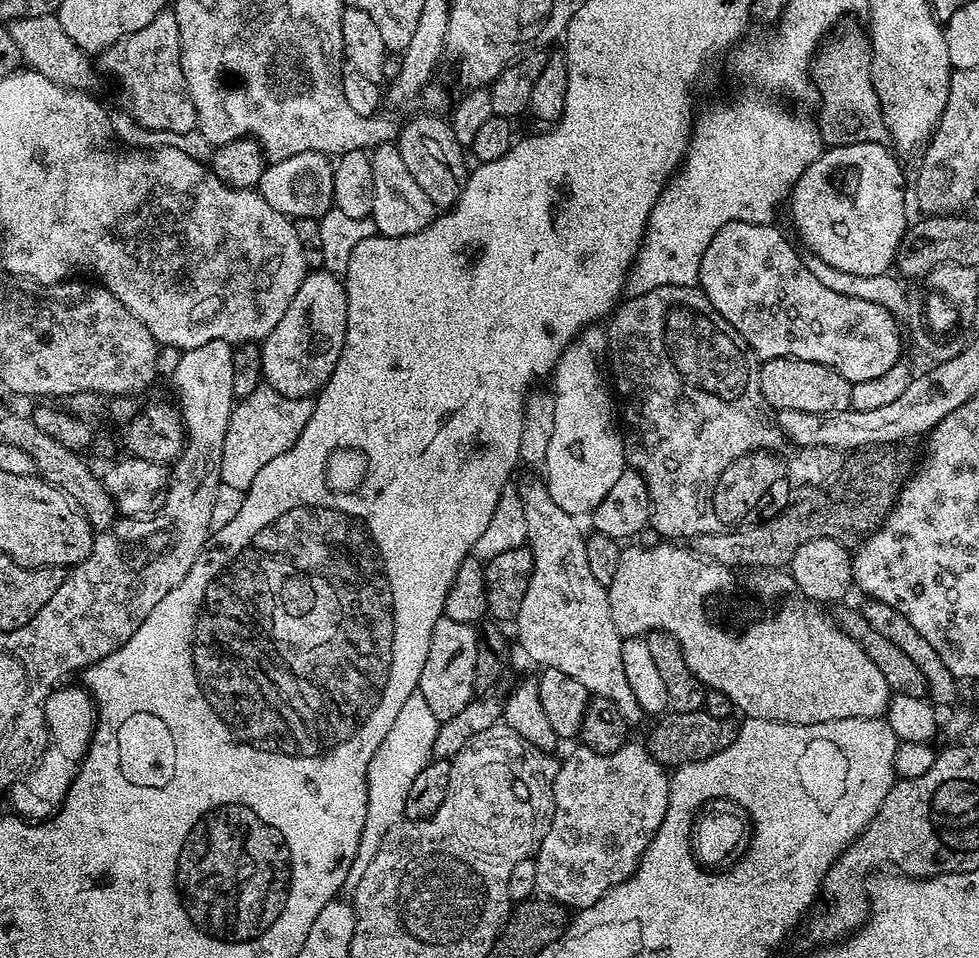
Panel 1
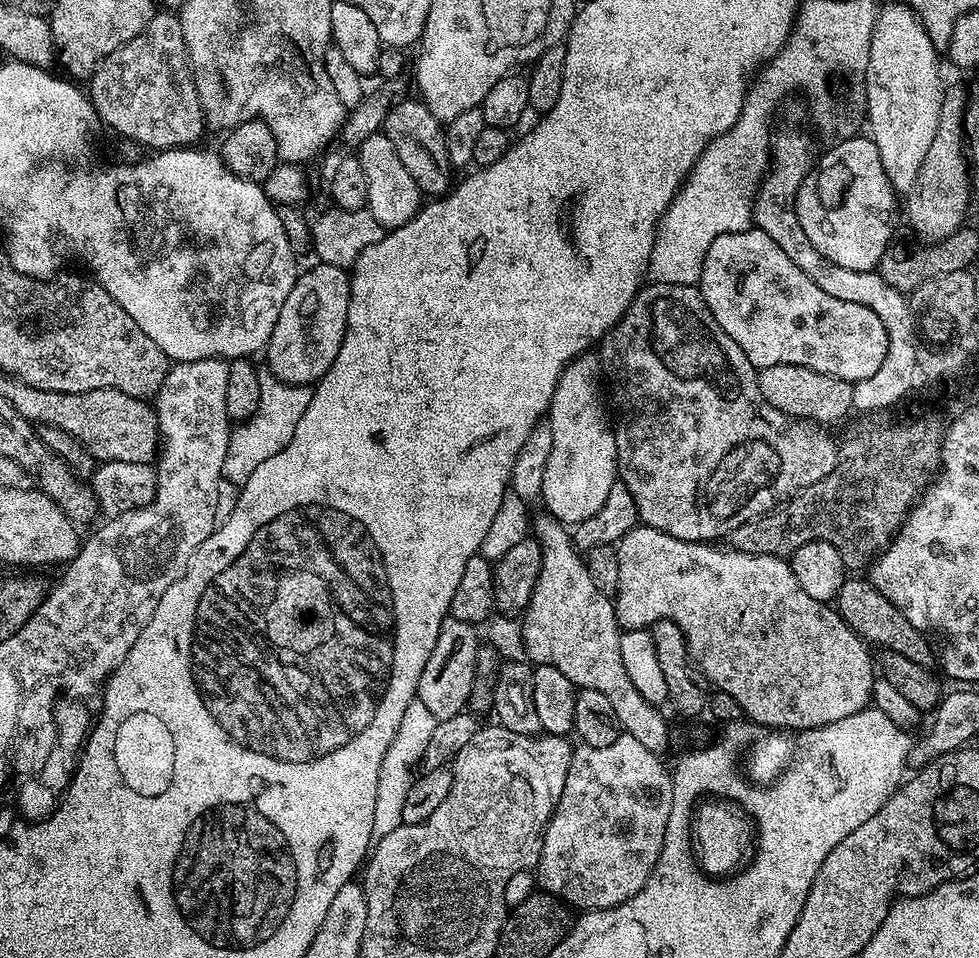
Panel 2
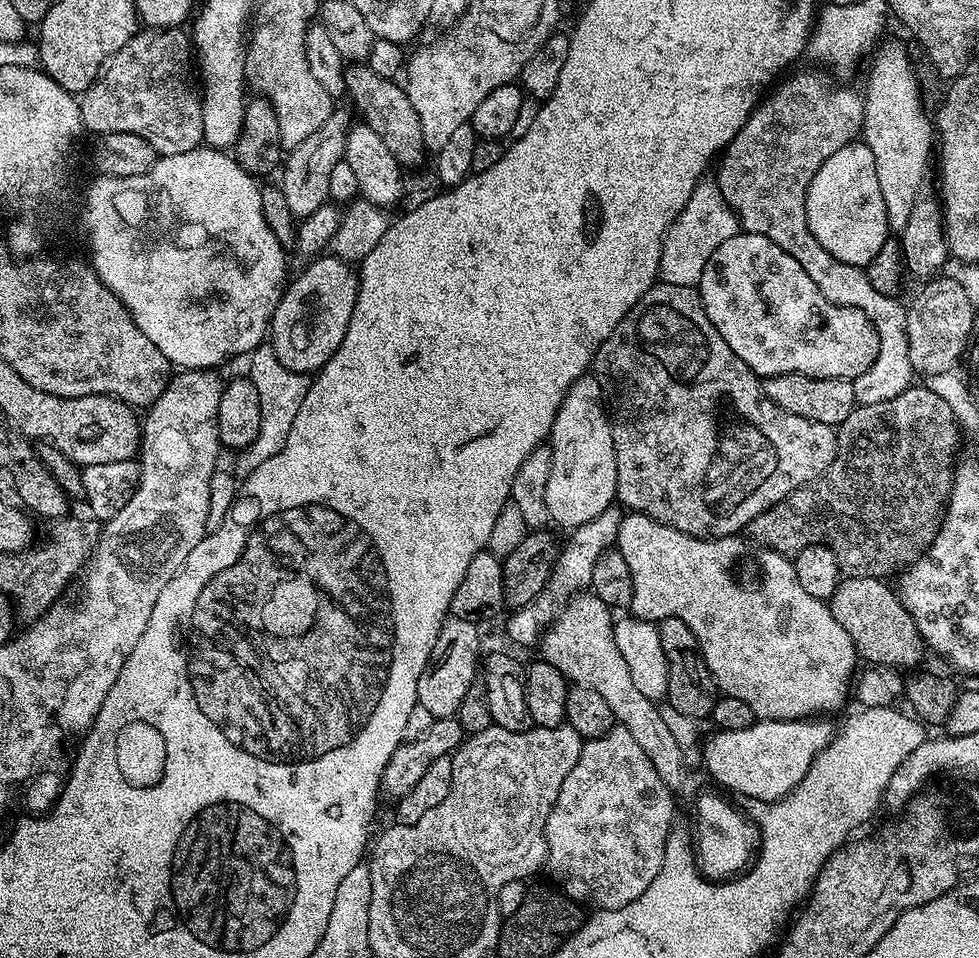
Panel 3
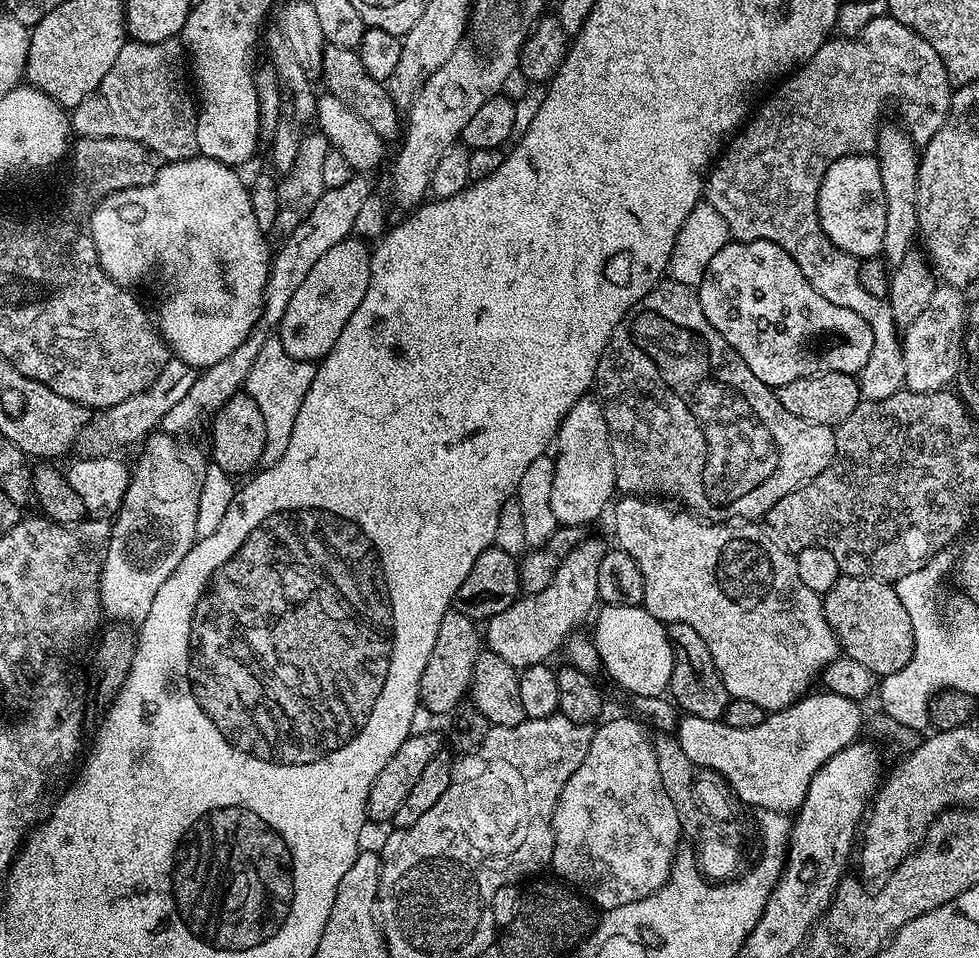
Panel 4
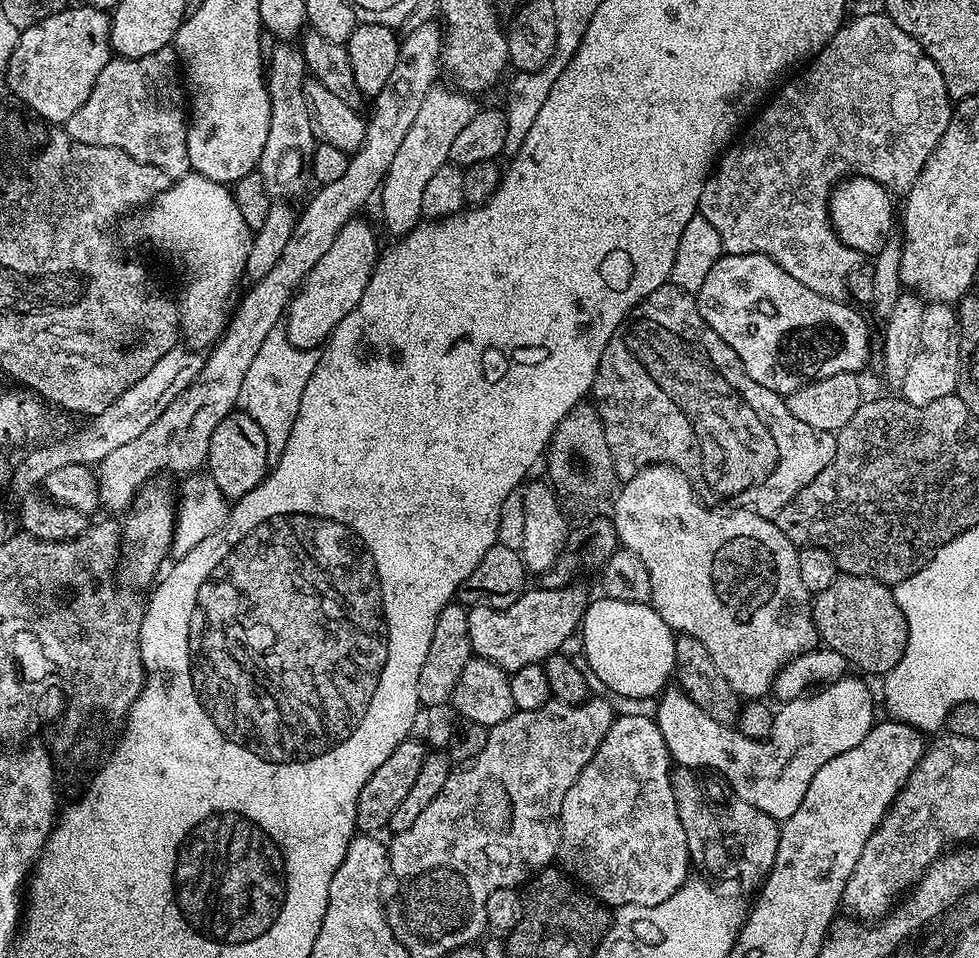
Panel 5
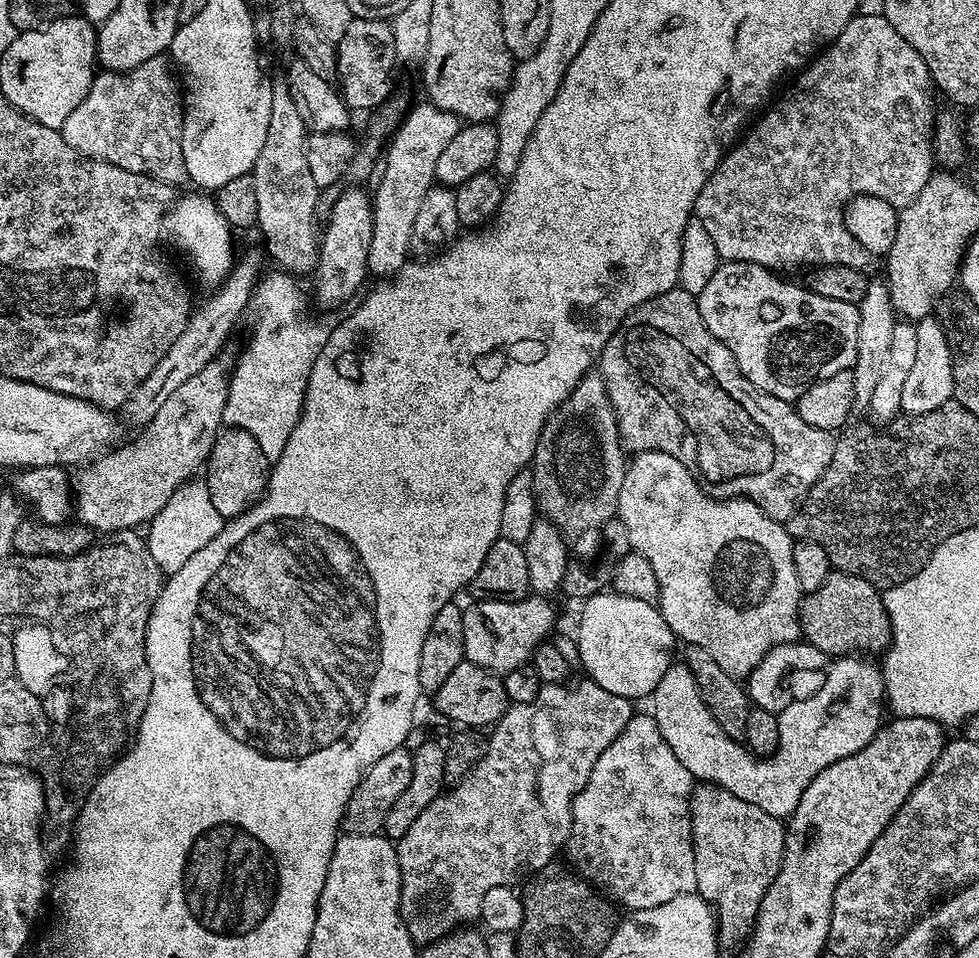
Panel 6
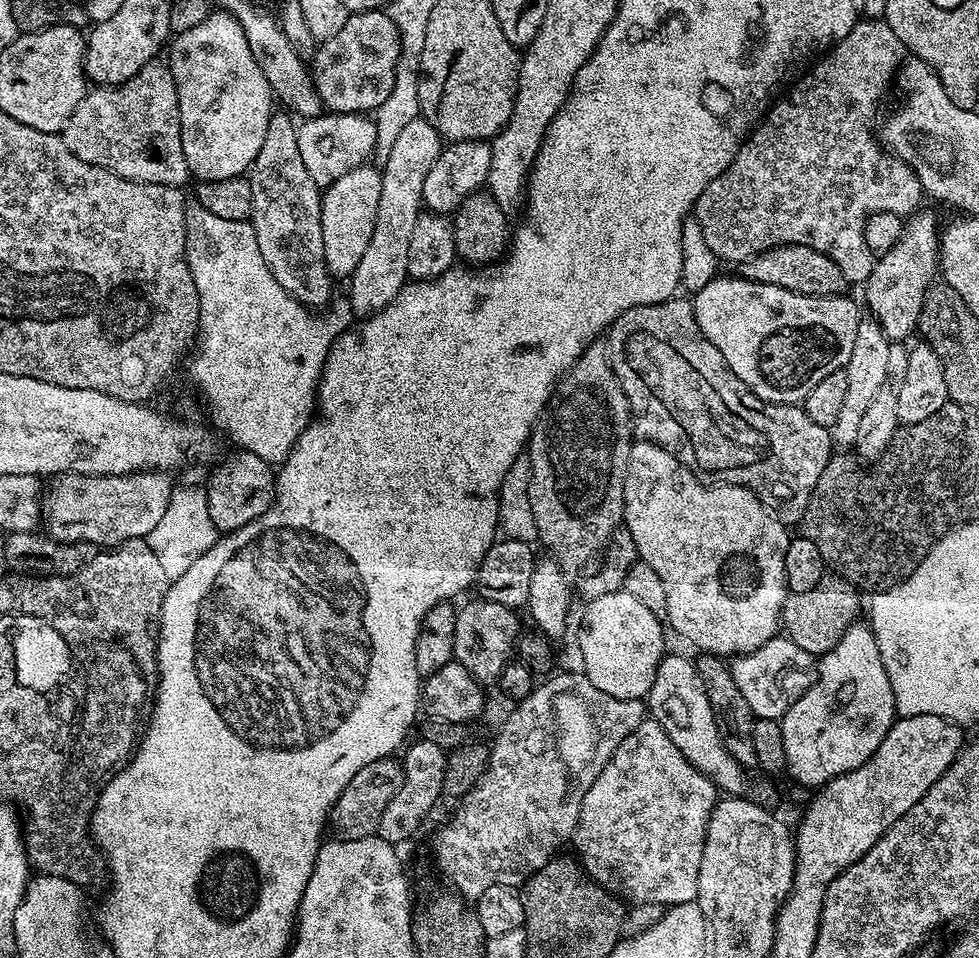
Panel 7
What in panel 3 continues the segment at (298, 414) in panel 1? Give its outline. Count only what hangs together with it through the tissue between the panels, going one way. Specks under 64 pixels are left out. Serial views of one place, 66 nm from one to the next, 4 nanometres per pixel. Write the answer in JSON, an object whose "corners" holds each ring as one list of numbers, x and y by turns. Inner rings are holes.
{"corners":[[271,343,259,344,247,357,248,369,246,375,254,382,258,390,258,398,262,398,262,426,258,428,258,438,250,442,248,448,239,453,234,472,237,477,248,476,266,458,274,458,278,450,285,444,286,434,290,434,290,426,294,426,294,417,298,414,298,406,302,406,302,398,306,398,306,390,310,383,309,377,303,372,288,370,274,354]]}

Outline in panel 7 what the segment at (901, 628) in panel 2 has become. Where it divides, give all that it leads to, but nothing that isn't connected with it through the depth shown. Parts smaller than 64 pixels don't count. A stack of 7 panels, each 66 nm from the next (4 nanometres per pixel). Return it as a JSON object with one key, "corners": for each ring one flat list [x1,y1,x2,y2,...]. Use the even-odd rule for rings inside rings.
{"corners":[[826,574,818,582,818,586,814,586,814,590,806,590,805,592,794,592,788,595,784,608,780,612,780,622,782,625,783,635,787,636,798,646,802,646,802,650,806,650,813,658,819,658,825,652,830,651,834,645,841,643,844,630,857,619,856,615,862,612,862,604,860,608,860,596,855,584,844,579,843,576,835,574]]}

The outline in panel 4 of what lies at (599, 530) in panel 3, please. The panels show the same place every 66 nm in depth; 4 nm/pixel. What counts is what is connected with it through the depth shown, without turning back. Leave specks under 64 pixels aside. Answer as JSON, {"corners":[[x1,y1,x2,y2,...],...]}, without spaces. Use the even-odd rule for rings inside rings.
{"corners":[[584,540,581,544,576,544,568,553,560,556,560,565,554,574,554,582,546,586,546,590,538,590,538,594,529,596,521,595,502,614,494,614,486,622,486,648,487,651,498,654,498,658,510,662,517,670,523,670,551,661,551,656,558,653,565,647,566,641,575,633,576,627,584,619,593,615,597,607,600,595,598,594,598,566,602,563,602,558,606,551,606,544,600,540]]}

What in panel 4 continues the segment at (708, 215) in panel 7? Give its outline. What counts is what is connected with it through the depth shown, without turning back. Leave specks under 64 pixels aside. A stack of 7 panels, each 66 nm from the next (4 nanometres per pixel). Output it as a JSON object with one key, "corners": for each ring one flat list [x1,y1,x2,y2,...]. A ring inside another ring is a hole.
{"corners":[[893,16,874,18,862,30,858,30,856,36,829,38,806,63,791,73,767,97,769,100,765,99,755,109,751,119,727,141,706,176,706,203,722,214,732,240,765,240,782,246,782,250,786,250,786,254,798,262,798,270,806,274,806,282,810,282,810,286,814,286,814,290,818,290,826,302,854,310,854,314,858,314,858,318,870,326,874,346,870,346,870,358,866,358,866,366,862,366,858,374,860,394,866,400,890,398,890,394,904,388,902,332,887,299,870,294,870,290,862,286,860,260,846,254,846,250,838,250,838,246,826,238,818,218,818,190,826,170,838,162,838,158,877,151,876,134,881,123,880,115,891,100,900,103,903,131,912,137,916,145,923,146,934,138,934,134,938,134,938,130,942,130,953,91,954,85,946,74,942,58,938,58,934,46,930,46,926,38,902,26,902,22]]}

